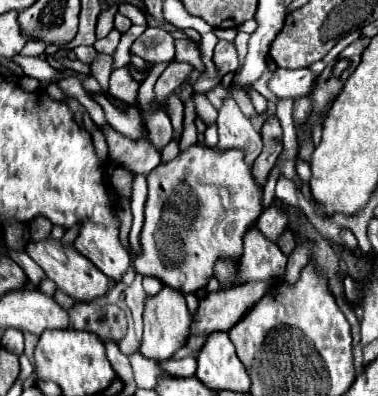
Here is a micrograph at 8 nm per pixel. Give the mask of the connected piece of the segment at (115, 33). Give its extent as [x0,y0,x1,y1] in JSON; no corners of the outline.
[95,29,121,55]

